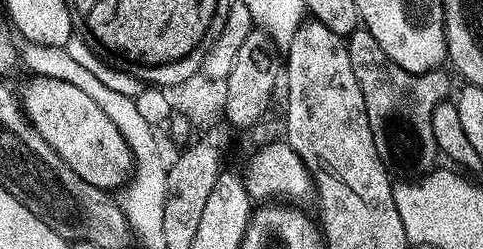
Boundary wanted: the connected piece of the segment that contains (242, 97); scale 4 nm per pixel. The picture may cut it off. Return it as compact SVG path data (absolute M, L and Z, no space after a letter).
M254 29L244 39L226 77L227 92L223 116L225 122L235 130L254 126L266 113L274 95L276 83L282 75L282 57L273 36Z

